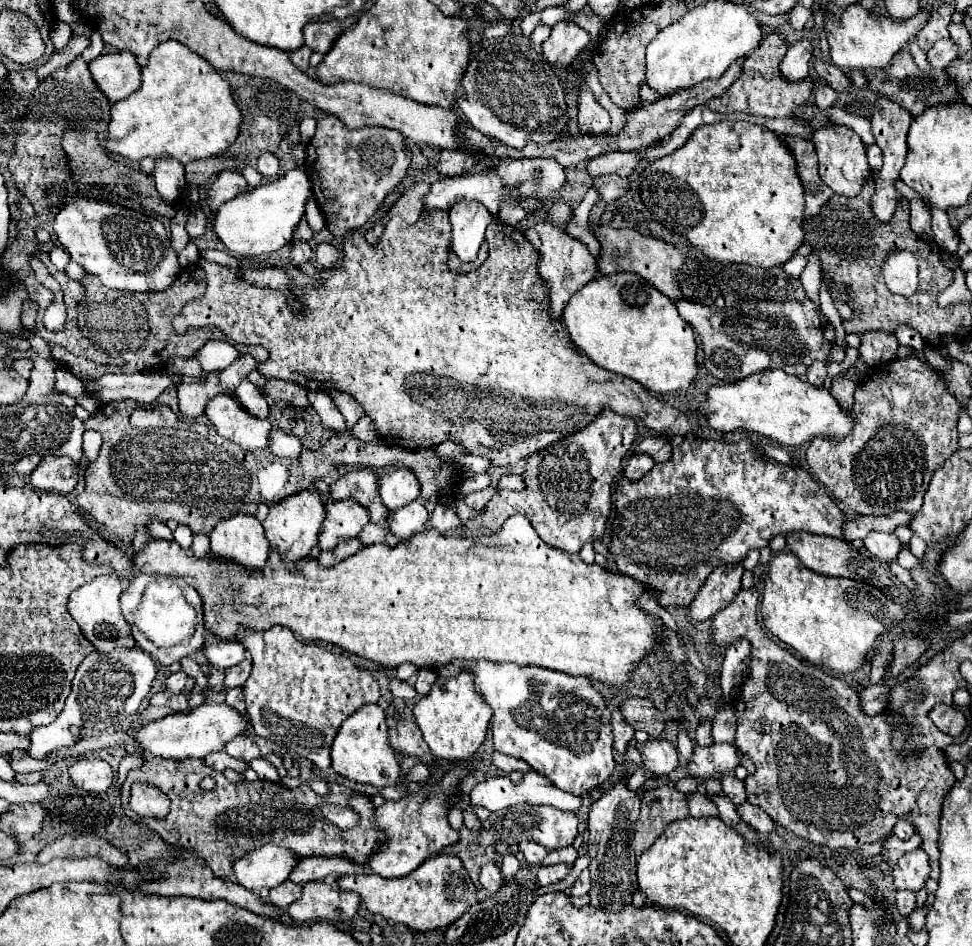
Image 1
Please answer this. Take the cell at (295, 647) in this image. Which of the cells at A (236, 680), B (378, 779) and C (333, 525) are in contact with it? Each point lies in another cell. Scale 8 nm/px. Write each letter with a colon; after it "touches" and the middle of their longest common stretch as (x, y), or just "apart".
A: touches (249, 674)
B: touches (340, 726)
C: apart

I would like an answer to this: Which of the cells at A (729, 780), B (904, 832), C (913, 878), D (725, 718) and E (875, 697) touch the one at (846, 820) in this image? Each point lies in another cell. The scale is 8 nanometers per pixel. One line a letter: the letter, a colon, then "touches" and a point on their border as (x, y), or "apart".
A: touches (744, 790)
B: touches (906, 820)
C: touches (927, 860)
D: touches (736, 720)
E: touches (862, 709)

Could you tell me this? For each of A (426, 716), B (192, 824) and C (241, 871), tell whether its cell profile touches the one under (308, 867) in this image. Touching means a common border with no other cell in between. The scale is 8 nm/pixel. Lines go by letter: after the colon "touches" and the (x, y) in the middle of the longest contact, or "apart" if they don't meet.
A: apart
B: touches (333, 856)
C: touches (294, 868)

